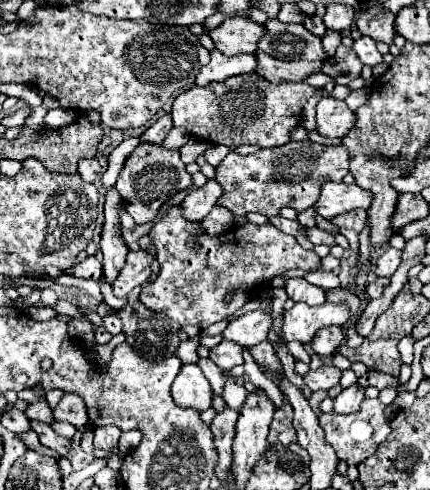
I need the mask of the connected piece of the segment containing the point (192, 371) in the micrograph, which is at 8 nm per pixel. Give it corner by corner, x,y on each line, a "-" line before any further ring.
183,365
171,385
171,395
179,407
207,411
213,405
213,389
197,365

